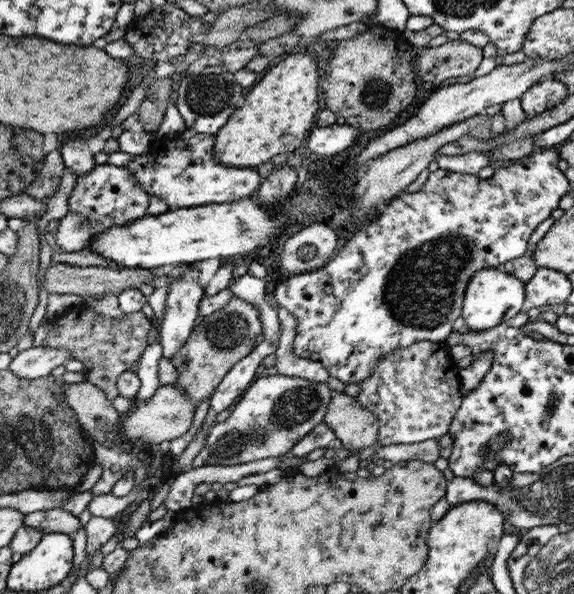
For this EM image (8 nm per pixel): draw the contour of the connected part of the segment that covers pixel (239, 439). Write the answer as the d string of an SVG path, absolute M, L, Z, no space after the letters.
M279 373L258 378L231 407L231 415L213 426L191 467L231 466L287 454L312 428L323 423L334 395L327 383L307 378Z

